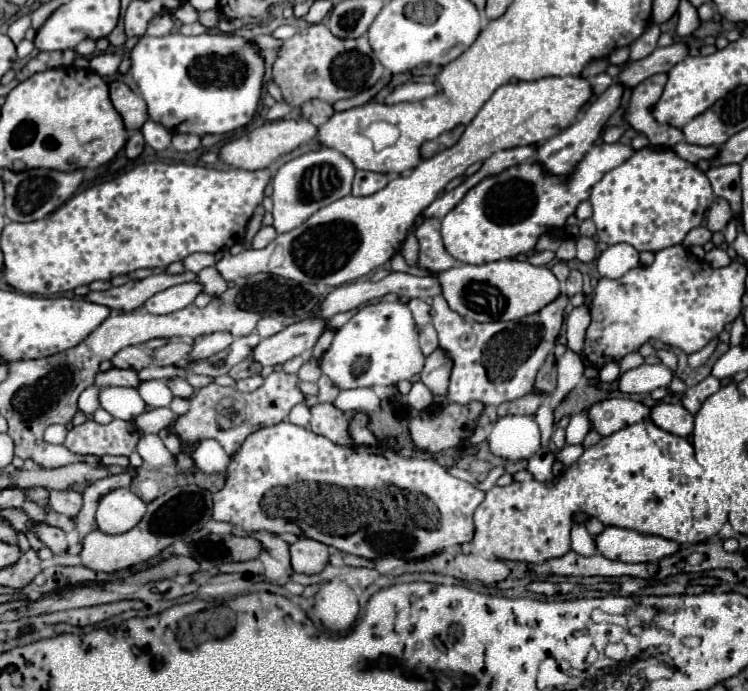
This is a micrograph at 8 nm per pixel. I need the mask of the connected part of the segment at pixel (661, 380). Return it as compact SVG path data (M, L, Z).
M642 364L620 376L620 390L626 394L648 394L656 388L670 386L674 372L664 364Z

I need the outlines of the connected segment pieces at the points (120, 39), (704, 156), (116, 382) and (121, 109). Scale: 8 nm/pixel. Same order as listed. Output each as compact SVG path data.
M120 20L118 22L118 26L114 28L114 32L108 36L108 40L110 40L110 44L112 46L116 46L116 48L120 48L124 42L126 42L126 34L124 34L124 22Z
M686 142L674 146L674 152L680 158L684 158L684 160L688 160L692 164L696 164L698 160L716 160L716 156L718 156L718 148L700 148L700 146L686 144Z
M111 368L106 372L100 372L95 378L95 385L98 388L104 386L132 386L136 388L140 384L138 374L130 369Z
M112 82L110 84L110 100L120 118L124 120L126 132L134 134L142 128L142 124L148 120L146 102L142 96L134 94L124 82Z

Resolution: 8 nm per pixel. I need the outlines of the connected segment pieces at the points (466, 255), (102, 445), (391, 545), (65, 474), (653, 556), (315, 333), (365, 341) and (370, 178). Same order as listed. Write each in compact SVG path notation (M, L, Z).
M620 142L594 146L584 160L576 166L572 176L550 176L536 162L526 162L504 170L498 176L482 180L474 186L464 200L442 218L442 240L448 252L466 264L486 264L494 260L514 258L530 252L544 228L566 224L582 200L590 198L592 186L612 168L620 166L632 148Z
M86 420L82 426L74 426L64 446L74 454L94 454L94 456L130 456L138 444L138 430L134 422L114 420L106 426Z
M280 422L250 434L232 456L226 470L226 484L214 494L212 518L240 526L246 532L292 532L368 560L386 556L410 560L470 542L474 538L472 514L482 500L482 490L454 478L434 458L402 458L382 444L356 446L354 450L350 446L332 444L328 438L318 436L308 428Z
M68 464L64 468L54 468L54 470L44 470L44 468L34 468L34 470L18 470L16 472L16 486L22 490L42 486L48 490L76 490L84 492L86 486L90 486L96 480L102 480L110 476L112 470L108 466L92 466L92 464Z
M608 526L600 536L596 536L596 546L598 552L610 560L646 562L646 564L662 560L686 548L662 536L646 536L636 530L626 530L616 526Z
M306 318L302 322L296 322L282 332L264 338L256 348L252 358L258 360L264 366L278 366L294 356L302 356L304 352L310 352L320 338L320 334L326 330L328 320L326 318Z
M384 302L366 306L348 320L332 340L330 350L320 358L320 370L340 390L394 386L400 380L410 380L424 366L424 354L418 346L418 326L406 304Z
M358 170L354 176L354 184L352 184L352 196L372 196L378 190L386 188L386 184L388 184L386 174Z

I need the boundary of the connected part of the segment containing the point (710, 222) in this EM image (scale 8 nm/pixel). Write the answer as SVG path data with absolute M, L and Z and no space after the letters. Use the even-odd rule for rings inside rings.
M722 198L714 200L714 204L710 206L708 214L706 214L706 226L710 232L722 232L726 228L726 224L730 222L732 218L732 210L730 210L730 204Z

